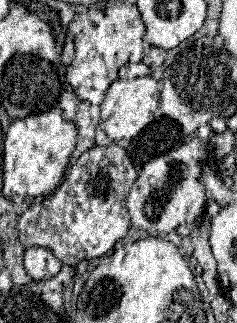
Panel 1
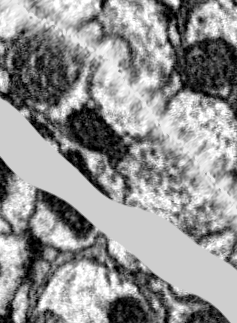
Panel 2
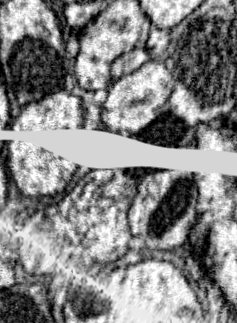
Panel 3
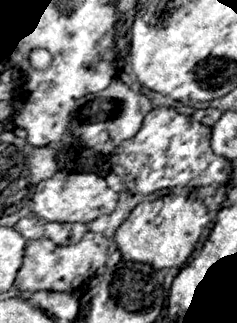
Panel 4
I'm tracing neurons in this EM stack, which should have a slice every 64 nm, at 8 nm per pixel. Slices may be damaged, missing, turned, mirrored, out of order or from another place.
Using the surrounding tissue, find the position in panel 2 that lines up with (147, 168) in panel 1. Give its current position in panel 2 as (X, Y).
(101, 163)

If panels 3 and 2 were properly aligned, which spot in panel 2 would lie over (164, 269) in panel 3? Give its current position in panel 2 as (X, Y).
(71, 270)

